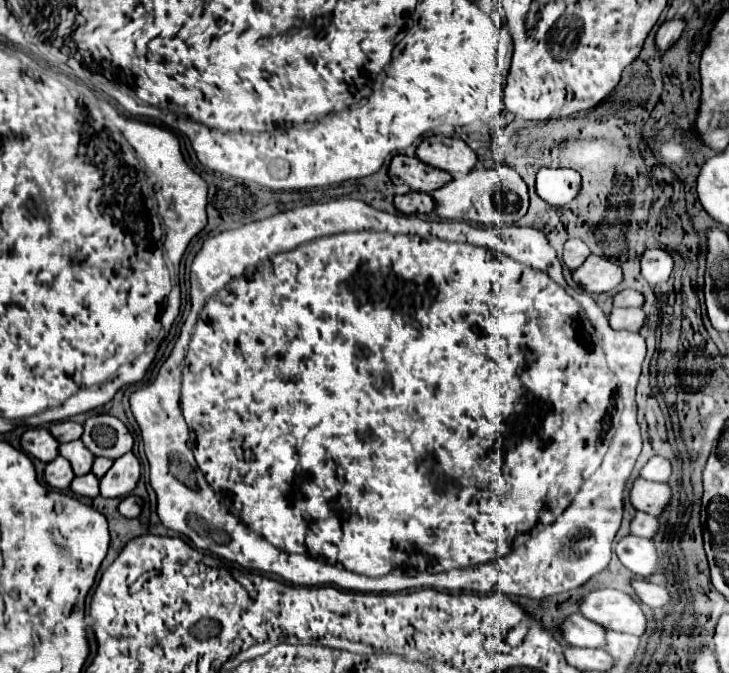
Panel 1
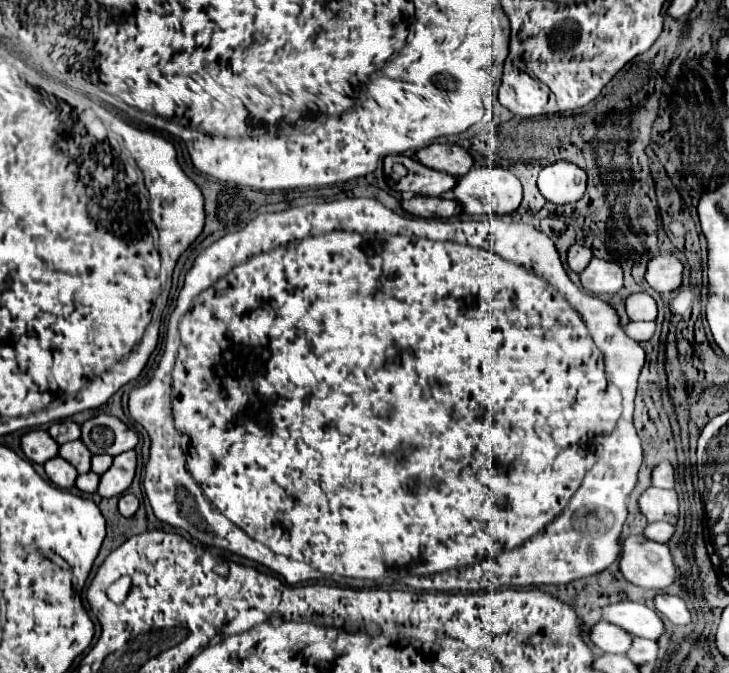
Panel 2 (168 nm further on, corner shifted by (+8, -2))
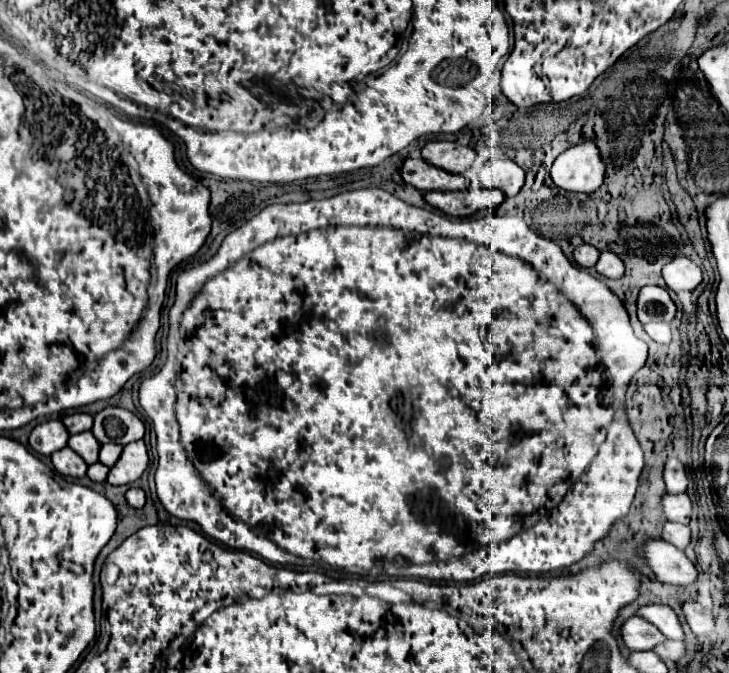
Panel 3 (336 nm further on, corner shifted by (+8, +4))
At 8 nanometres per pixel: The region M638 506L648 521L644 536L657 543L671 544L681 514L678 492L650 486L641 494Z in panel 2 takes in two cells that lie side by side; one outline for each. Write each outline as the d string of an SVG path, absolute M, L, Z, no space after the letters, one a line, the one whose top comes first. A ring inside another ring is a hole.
M650 486L641 494L638 506L648 523L664 521L675 525L681 514L681 504L676 490Z
M664 521L648 523L644 536L657 543L671 544L675 533L675 525Z

